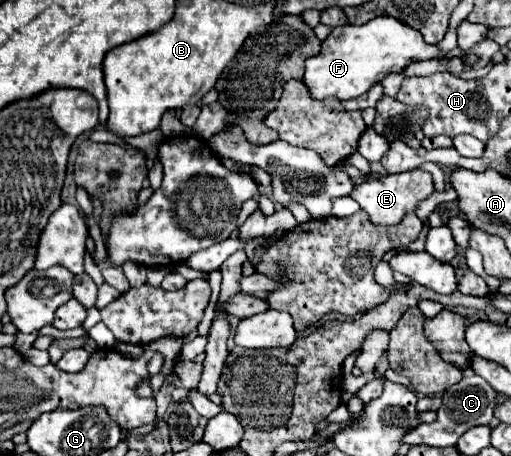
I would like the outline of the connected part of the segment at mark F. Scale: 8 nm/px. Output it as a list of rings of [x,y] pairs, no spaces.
[[[375,17],[363,25],[341,25],[335,27],[323,41],[319,55],[305,61],[303,83],[311,97],[323,101],[327,97],[353,99],[367,93],[375,83],[383,81],[391,71],[401,71],[409,63],[433,59],[441,55],[441,49],[427,45],[419,31],[395,21],[393,17]]]

